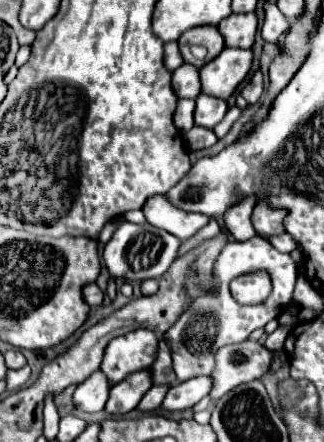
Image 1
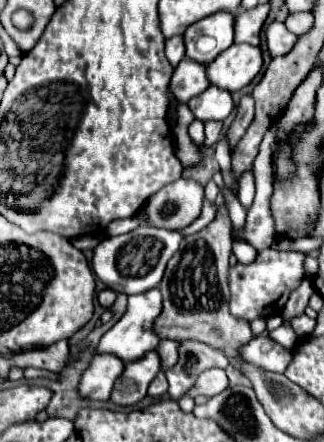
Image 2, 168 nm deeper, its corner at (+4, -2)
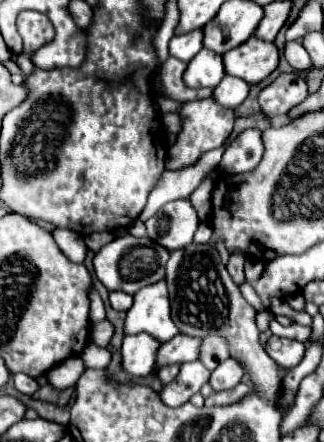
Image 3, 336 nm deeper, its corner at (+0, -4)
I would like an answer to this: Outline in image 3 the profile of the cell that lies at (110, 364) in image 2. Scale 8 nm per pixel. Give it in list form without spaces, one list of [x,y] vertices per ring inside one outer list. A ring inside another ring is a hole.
[[[146,333],[138,335],[126,335],[122,345],[122,357],[124,357],[124,369],[130,375],[150,375],[154,371],[154,359],[158,353],[158,339]]]

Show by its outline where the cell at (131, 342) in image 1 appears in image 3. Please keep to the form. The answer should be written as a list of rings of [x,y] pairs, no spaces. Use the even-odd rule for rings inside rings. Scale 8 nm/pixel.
[[[164,279],[150,287],[142,287],[142,291],[134,295],[134,305],[128,311],[124,329],[126,335],[146,331],[162,343],[178,333],[170,317],[170,299]]]

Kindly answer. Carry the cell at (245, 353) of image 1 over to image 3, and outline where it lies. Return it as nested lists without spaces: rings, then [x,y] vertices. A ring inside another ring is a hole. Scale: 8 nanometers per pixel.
[[[272,337],[266,345],[266,351],[280,367],[290,369],[302,361],[306,345],[300,341],[292,341],[292,339],[282,339],[282,343],[280,343],[276,337]]]

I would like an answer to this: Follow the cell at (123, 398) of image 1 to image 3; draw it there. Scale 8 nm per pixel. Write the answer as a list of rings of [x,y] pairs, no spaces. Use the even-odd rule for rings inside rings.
[[[178,333],[174,339],[162,343],[158,351],[158,365],[156,369],[170,365],[170,363],[186,363],[186,361],[198,361],[198,347],[202,345],[202,339],[188,337]]]

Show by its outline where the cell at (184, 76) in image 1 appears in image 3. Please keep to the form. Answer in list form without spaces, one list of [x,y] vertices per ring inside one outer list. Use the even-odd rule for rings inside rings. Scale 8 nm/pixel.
[[[202,49],[190,63],[184,73],[184,81],[188,87],[216,87],[226,75],[224,63],[220,55],[214,51]]]

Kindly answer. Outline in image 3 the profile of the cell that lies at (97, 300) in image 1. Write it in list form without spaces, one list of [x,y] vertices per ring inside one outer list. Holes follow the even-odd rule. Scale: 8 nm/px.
[[[114,291],[110,293],[110,305],[116,309],[116,311],[128,311],[132,307],[134,299],[132,295],[126,295],[124,291]]]

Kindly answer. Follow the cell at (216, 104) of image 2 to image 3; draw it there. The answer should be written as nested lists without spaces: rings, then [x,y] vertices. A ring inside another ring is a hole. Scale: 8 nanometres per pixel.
[[[226,75],[220,85],[214,89],[214,97],[218,99],[220,105],[224,107],[230,107],[230,109],[236,109],[248,95],[248,89],[250,85],[238,77],[232,77],[232,75]]]

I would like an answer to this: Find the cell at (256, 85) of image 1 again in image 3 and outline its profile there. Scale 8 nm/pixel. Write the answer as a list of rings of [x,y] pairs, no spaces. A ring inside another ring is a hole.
[[[246,129],[232,143],[228,143],[224,157],[220,161],[220,169],[224,173],[248,173],[252,171],[264,153],[264,145],[258,129]]]

